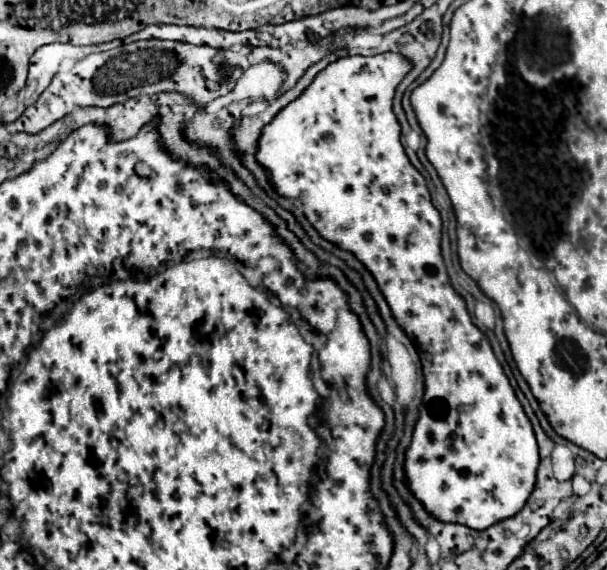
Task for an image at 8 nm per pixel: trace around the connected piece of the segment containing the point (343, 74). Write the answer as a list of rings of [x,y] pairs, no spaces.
[[[392,51],[372,57],[348,55],[336,59],[314,77],[298,99],[290,101],[264,125],[256,161],[266,169],[278,195],[302,201],[304,215],[320,237],[350,251],[374,275],[396,323],[422,351],[424,397],[412,441],[404,455],[406,485],[408,477],[416,473],[408,489],[438,521],[486,529],[496,521],[514,517],[524,507],[536,483],[540,455],[532,423],[516,399],[486,335],[472,323],[464,299],[450,287],[440,255],[440,213],[432,205],[426,179],[410,163],[400,143],[400,123],[392,111],[392,99],[398,83],[412,67],[410,59]]]

